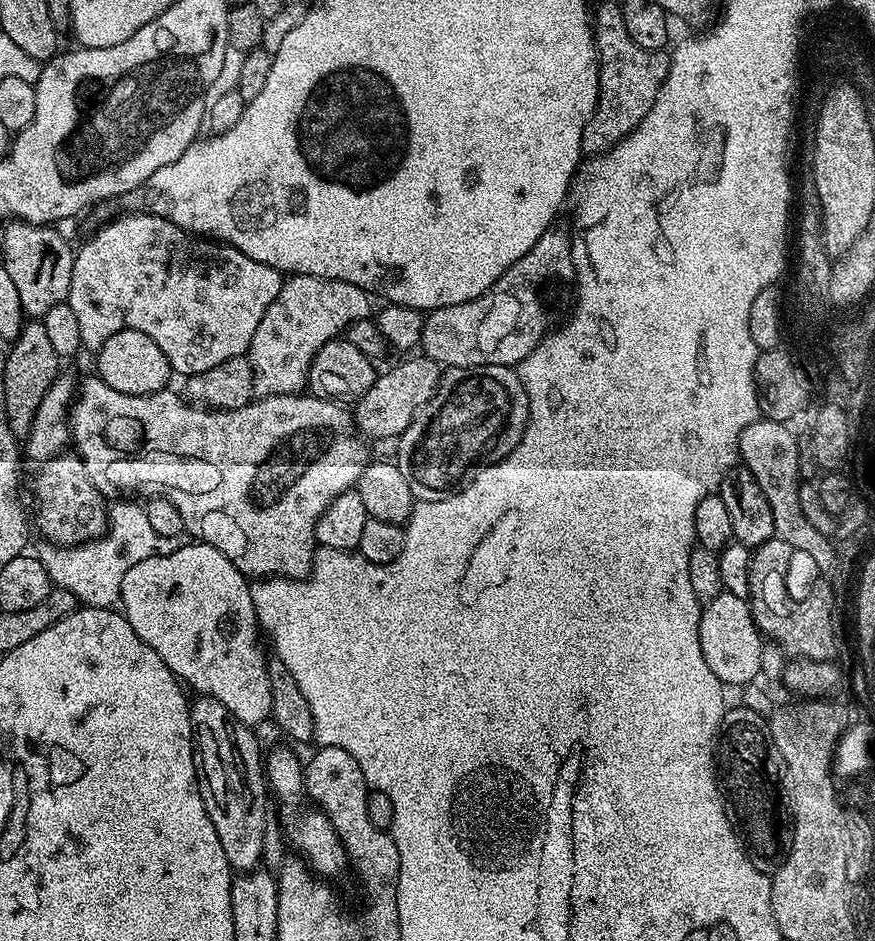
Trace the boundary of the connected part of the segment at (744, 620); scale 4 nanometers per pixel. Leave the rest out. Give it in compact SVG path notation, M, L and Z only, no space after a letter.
M723 591L713 601L703 605L700 609L698 638L702 646L702 658L706 658L706 666L714 670L721 684L743 686L753 683L760 676L765 641L745 597Z

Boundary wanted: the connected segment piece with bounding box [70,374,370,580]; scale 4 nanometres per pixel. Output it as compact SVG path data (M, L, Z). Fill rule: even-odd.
M89 374L78 384L75 400L72 401L70 409L70 440L74 445L75 455L79 456L93 477L100 478L104 472L104 480L113 484L116 488L128 488L132 480L136 484L149 484L161 493L167 495L174 506L178 506L178 514L182 514L182 522L185 529L197 536L197 541L214 546L226 558L232 560L232 565L240 571L243 576L249 578L287 578L289 580L303 580L312 570L314 553L318 547L316 542L316 523L318 518L344 492L351 492L360 480L362 470L370 463L368 448L365 437L361 435L356 426L353 413L348 412L343 403L335 400L320 400L311 394L297 394L294 396L262 396L253 399L251 404L235 408L234 410L215 410L203 406L193 406L183 395L172 392L171 387L162 389L154 394L142 394L131 396L122 394L106 382L102 382L99 376Z

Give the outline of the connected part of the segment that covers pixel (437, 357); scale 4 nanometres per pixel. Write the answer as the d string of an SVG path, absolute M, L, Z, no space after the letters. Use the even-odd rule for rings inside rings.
M560 226L553 227L528 251L486 294L470 302L458 302L458 306L433 308L424 317L424 329L420 335L419 347L423 355L435 364L449 368L477 368L478 366L498 366L507 364L519 366L524 359L543 342L550 331L548 312L560 308L564 299L571 297L576 283L576 267L572 257L572 236L564 233Z

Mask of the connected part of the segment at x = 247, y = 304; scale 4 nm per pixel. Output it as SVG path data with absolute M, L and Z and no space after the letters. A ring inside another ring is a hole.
M137 210L133 216L120 216L117 220L112 220L109 224L104 224L97 230L96 236L92 236L81 248L75 249L73 258L73 277L70 281L69 296L66 303L70 310L78 317L78 327L82 334L84 348L98 350L110 338L110 334L118 334L118 330L123 328L133 328L142 330L146 334L157 338L172 336L176 332L176 320L184 320L184 373L185 377L197 376L202 370L210 366L218 366L218 362L226 362L230 358L238 358L247 353L250 342L254 338L254 330L258 330L258 322L262 322L262 314L270 310L270 302L278 298L278 290L282 283L282 273L277 268L266 266L262 262L254 262L246 254L242 254L238 249L233 248L227 242L217 242L211 238L201 238L191 232L183 232L174 222L166 218L151 216L149 212Z

